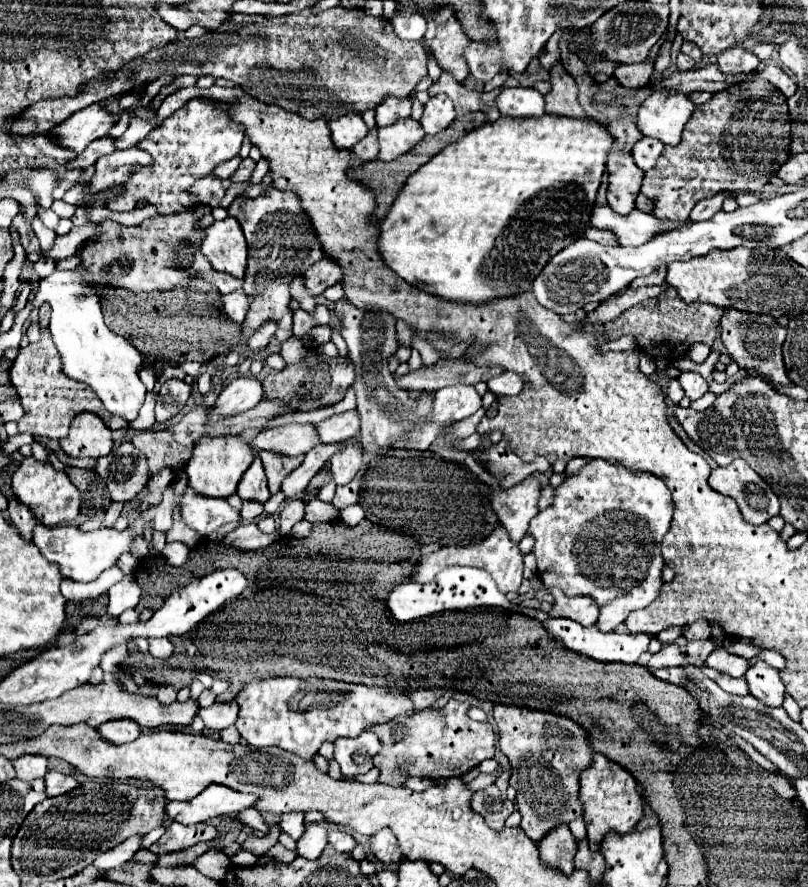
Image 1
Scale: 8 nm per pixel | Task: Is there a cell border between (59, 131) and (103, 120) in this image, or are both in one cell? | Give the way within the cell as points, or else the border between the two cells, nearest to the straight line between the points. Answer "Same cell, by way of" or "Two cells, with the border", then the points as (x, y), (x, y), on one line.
Same cell, by way of (94, 121)

